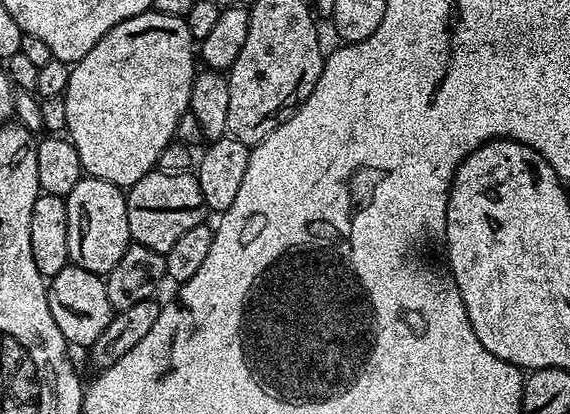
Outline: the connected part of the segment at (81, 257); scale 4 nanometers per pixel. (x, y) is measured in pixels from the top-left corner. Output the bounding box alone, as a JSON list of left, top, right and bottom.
[65,178,132,274]

